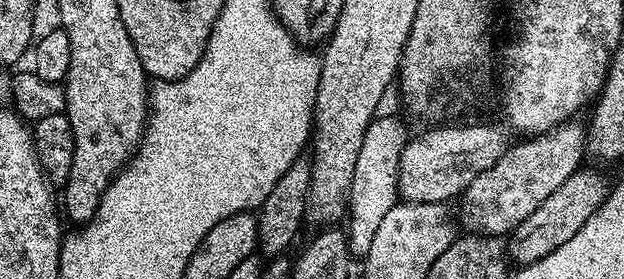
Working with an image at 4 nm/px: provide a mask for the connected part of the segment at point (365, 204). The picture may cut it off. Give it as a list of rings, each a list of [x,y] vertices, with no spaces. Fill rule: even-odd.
[[[378,116],[370,122],[367,132],[363,135],[363,144],[359,148],[359,161],[355,163],[355,180],[351,180],[351,196],[347,207],[347,237],[352,253],[357,256],[364,256],[367,248],[371,248],[371,236],[379,229],[383,216],[391,212],[391,208],[399,201],[397,192],[397,169],[401,166],[401,153],[405,143],[411,137],[410,131],[405,131],[405,126],[397,118],[384,118]]]

